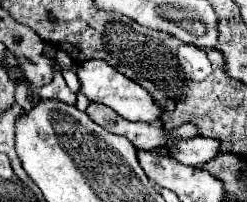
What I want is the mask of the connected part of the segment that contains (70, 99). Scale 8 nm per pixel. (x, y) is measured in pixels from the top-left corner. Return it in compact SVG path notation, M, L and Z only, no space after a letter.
M55 66L55 76L53 76L53 82L47 84L47 86L41 86L37 88L37 94L43 96L43 98L59 98L59 100L65 100L66 104L76 104L76 94L73 93L67 86L59 68Z

